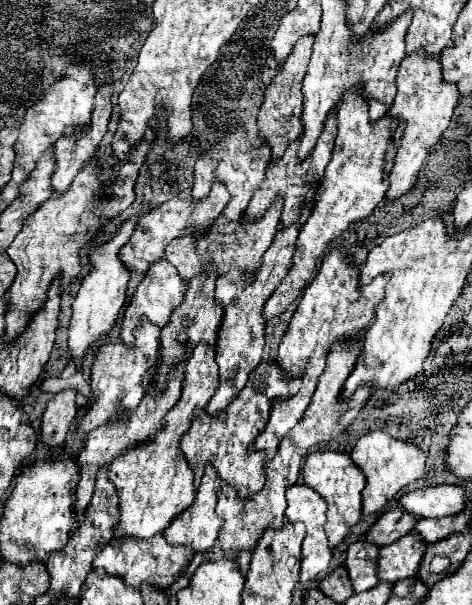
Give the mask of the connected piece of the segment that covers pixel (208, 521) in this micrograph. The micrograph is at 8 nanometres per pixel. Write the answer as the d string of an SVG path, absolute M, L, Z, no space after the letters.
M206 465L204 469L204 477L202 477L202 483L198 487L198 493L196 493L196 499L194 503L182 511L166 529L164 529L164 537L168 543L174 543L174 545L186 545L186 547L192 547L196 551L208 551L212 549L216 537L218 537L218 529L222 527L222 519L216 515L214 507L216 507L216 497L218 497L218 491L220 491L220 485L222 485L222 479L218 477L218 473L214 473L214 467L212 465Z

